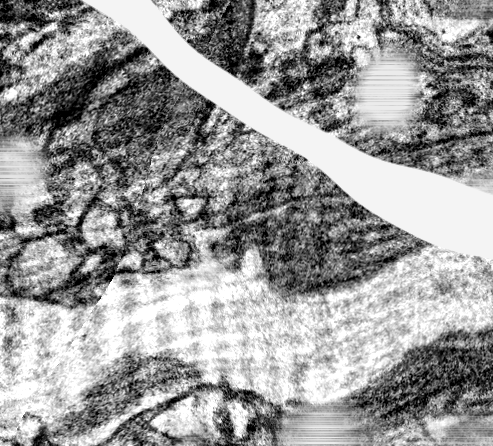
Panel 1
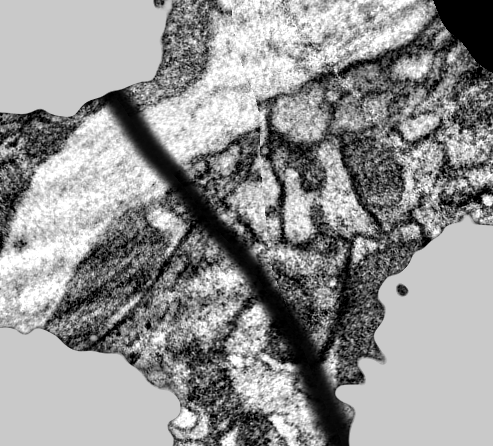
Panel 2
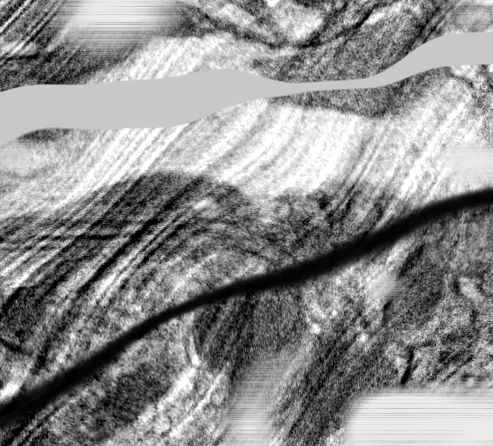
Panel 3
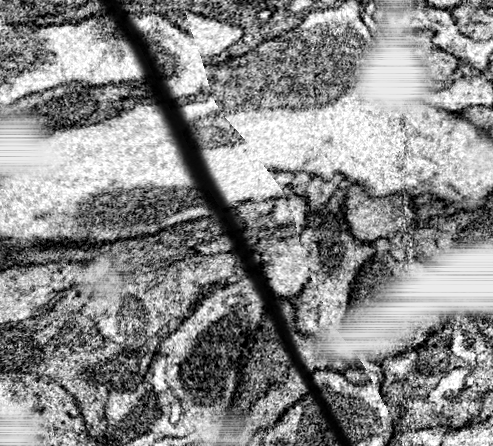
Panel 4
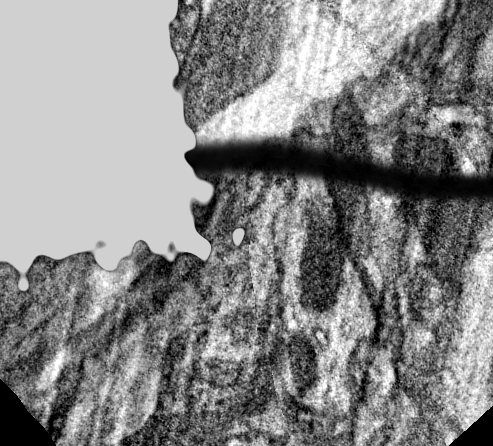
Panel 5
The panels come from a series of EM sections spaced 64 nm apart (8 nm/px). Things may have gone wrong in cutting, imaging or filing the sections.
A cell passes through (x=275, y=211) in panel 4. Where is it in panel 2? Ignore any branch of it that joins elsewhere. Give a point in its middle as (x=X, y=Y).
(x=224, y=163)

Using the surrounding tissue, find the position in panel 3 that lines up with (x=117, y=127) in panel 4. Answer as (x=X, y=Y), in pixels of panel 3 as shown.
(x=149, y=61)

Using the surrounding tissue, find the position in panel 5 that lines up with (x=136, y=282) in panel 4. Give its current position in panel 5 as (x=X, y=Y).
(x=230, y=303)

